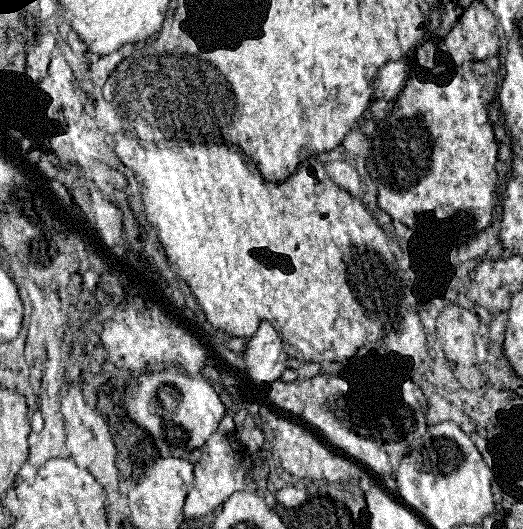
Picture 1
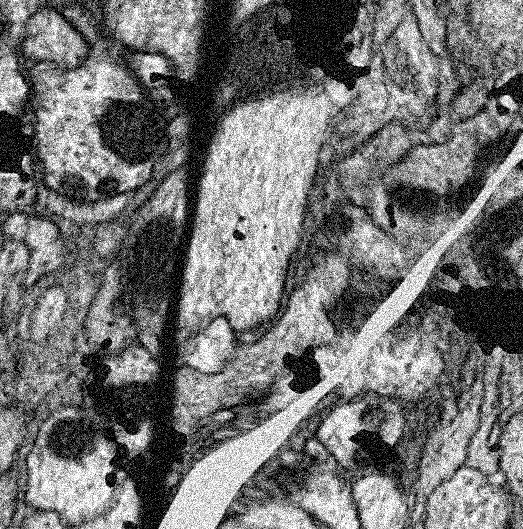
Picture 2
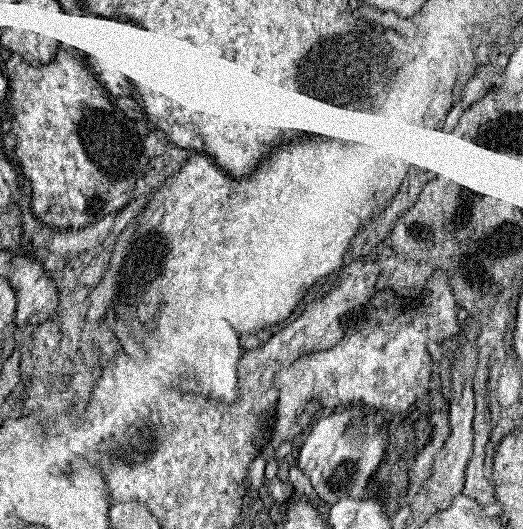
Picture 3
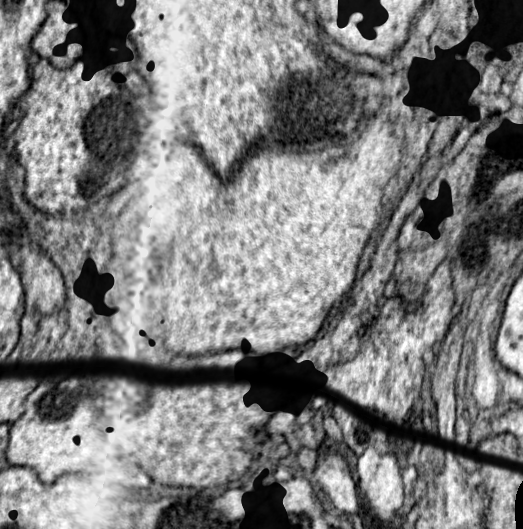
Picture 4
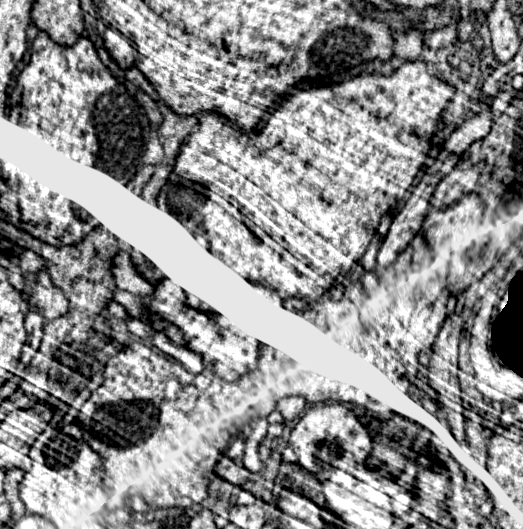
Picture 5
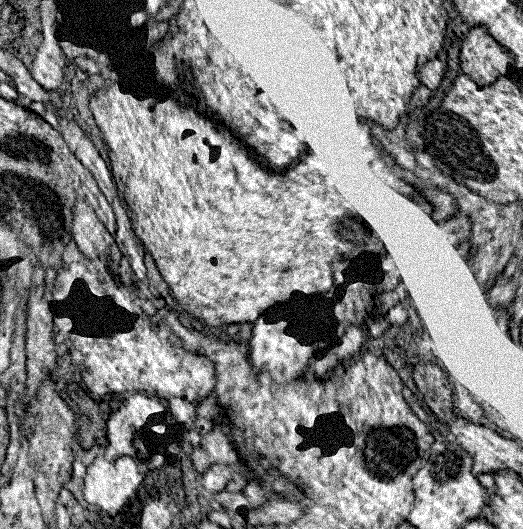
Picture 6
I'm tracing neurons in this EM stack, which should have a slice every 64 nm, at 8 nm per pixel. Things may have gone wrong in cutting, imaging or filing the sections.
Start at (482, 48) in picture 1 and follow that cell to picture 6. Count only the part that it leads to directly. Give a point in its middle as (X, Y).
(484, 57)

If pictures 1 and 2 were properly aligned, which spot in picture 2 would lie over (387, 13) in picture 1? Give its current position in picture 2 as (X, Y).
(162, 7)

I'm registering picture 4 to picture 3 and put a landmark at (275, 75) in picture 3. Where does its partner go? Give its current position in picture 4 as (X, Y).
(244, 105)

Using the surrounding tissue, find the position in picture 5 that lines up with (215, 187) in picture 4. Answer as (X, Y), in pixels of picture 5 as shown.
(243, 144)

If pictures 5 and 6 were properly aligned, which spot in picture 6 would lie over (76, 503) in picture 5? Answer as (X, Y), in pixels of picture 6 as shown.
(431, 516)

